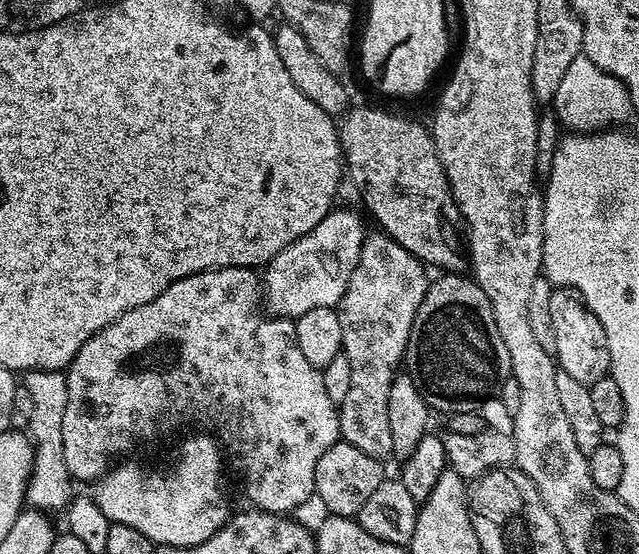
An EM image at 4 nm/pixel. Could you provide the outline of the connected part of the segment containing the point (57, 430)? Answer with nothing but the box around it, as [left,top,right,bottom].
[24,369,72,511]

